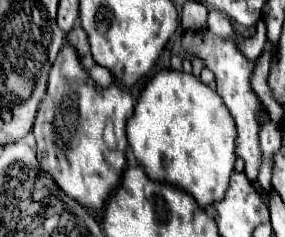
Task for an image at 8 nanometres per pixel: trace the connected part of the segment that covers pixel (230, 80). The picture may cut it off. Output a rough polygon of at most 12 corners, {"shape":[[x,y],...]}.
{"shape":[[208,29],[184,31],[182,47],[216,77],[238,129],[248,179],[260,167],[260,99],[254,61]]}

